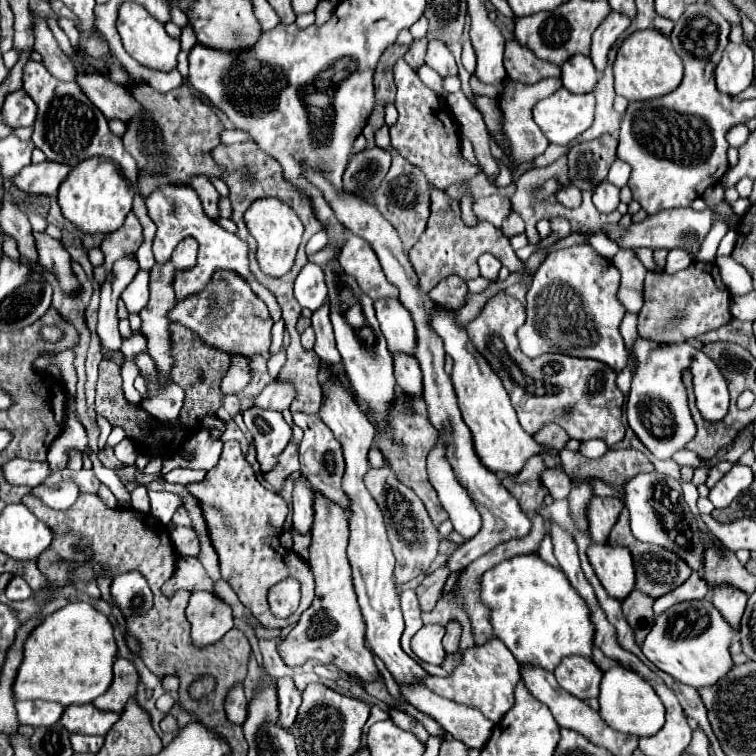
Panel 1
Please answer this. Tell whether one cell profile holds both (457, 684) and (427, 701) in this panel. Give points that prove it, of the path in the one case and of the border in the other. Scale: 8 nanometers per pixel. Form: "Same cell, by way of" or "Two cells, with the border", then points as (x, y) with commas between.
Two cells, with the border (421, 682), (443, 698), (476, 708), (478, 711), (481, 711), (481, 714), (486, 719), (491, 720), (495, 724)

